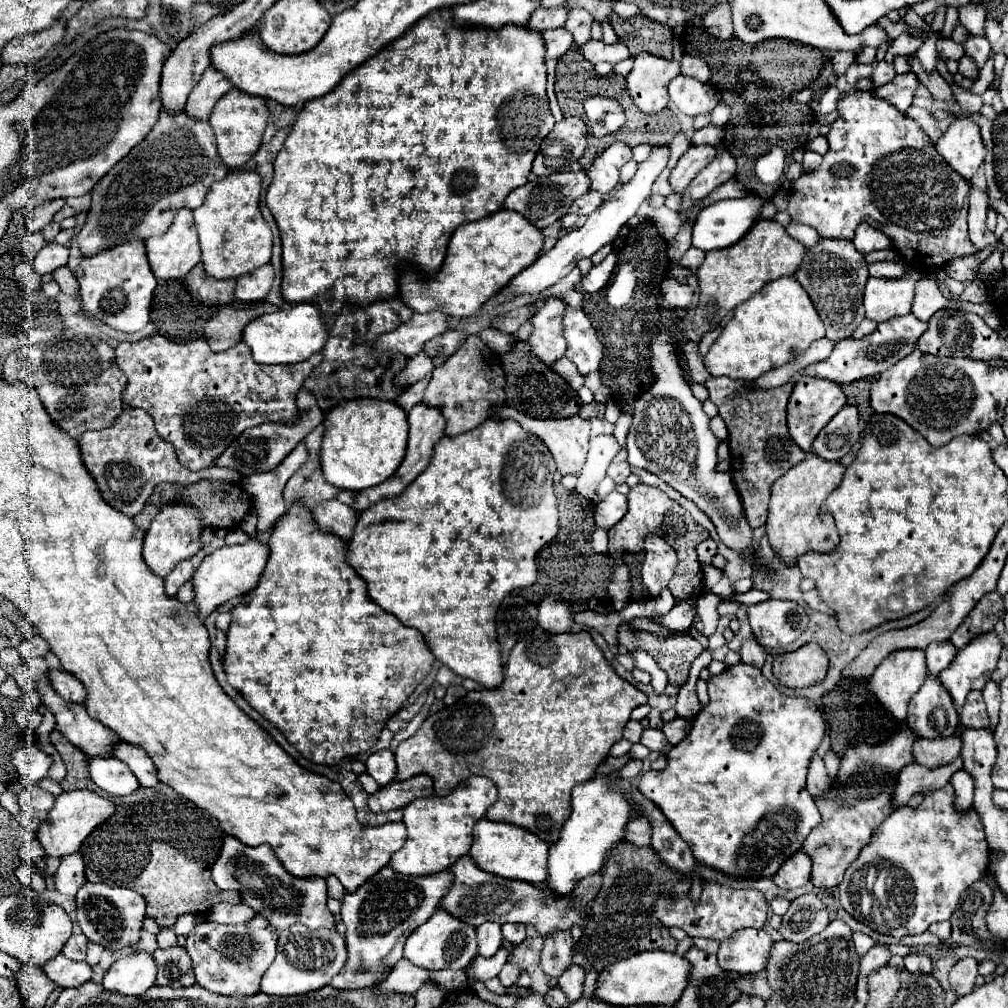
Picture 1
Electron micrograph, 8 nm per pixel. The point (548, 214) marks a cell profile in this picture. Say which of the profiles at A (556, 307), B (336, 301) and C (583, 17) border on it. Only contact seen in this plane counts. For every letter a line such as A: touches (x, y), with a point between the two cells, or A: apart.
A: apart
B: touches (513, 190)
C: apart

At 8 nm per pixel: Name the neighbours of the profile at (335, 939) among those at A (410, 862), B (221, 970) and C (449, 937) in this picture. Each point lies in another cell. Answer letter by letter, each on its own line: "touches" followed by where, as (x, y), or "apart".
A: apart
B: touches (270, 963)
C: apart

